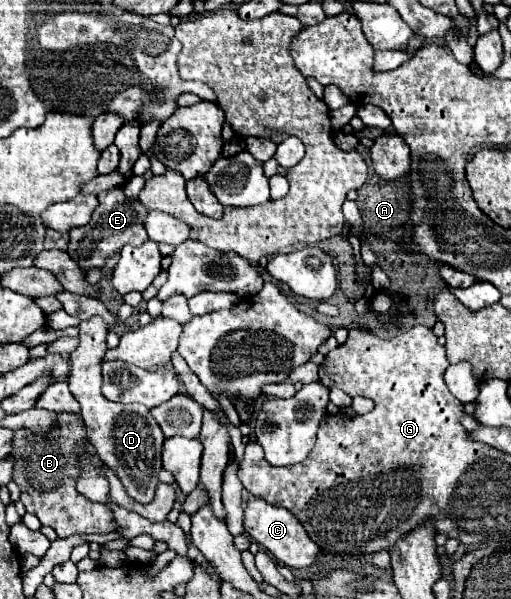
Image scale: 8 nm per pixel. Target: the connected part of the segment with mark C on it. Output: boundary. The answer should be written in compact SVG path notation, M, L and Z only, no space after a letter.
M249 498L243 502L243 526L245 532L261 544L271 556L275 556L279 562L283 562L289 568L307 568L315 562L319 546L309 538L305 528L299 524L299 520L285 508L271 506L261 498Z

